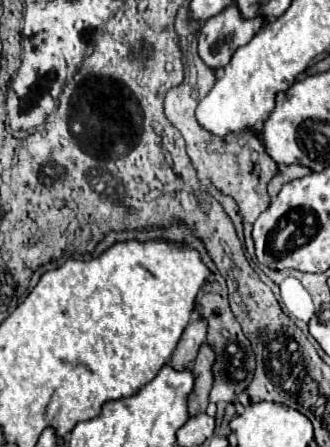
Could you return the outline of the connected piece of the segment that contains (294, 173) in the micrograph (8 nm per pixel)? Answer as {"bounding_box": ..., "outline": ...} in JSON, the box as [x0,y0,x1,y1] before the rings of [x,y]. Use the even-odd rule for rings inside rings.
{"bounding_box":[269,165,311,201],"outline":[[[287,165],[287,167],[281,167],[279,169],[279,173],[271,179],[271,183],[269,183],[269,197],[271,197],[271,201],[277,197],[277,193],[279,193],[279,189],[285,185],[285,183],[289,183],[289,181],[293,181],[293,179],[299,179],[299,177],[305,177],[305,175],[309,175],[311,171],[307,169],[307,167],[303,167],[303,165]]]}

